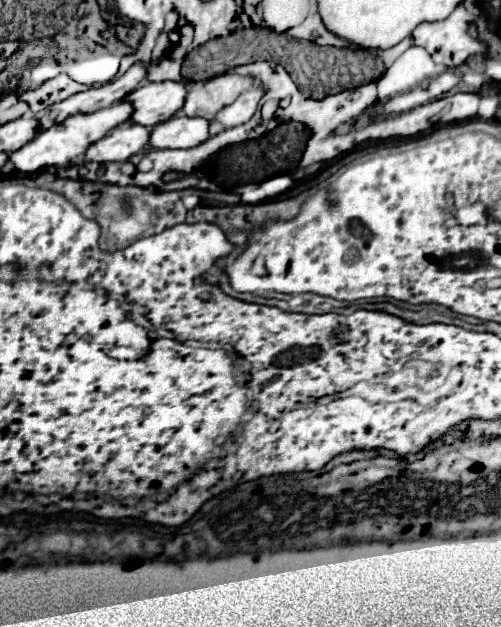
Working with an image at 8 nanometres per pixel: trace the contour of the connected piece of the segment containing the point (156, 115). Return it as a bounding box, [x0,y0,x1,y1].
[122,82,186,128]

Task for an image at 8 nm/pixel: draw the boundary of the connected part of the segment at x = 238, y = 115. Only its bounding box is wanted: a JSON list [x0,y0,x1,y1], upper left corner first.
[212,86,264,128]

